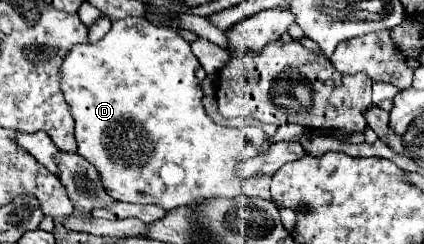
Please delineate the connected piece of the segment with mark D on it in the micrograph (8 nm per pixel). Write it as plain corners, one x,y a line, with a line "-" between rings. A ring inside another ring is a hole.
122,18
112,22
110,32
94,44
76,44
68,56
62,62
62,92
66,96
66,102
72,110
72,116
76,120
76,142
78,142
78,154
84,156
90,164
96,166
96,170
102,176
102,184
108,190
108,194
120,202
132,202
132,204
158,204
164,210
172,210
190,202
196,202
200,198
236,198
242,194
240,190
240,178
234,174
234,168
240,164
240,152
244,148
244,136
238,128
224,128
218,126
210,120
210,116
204,112
202,106
202,88
200,88
200,80
196,78
196,70
198,70
200,62
194,56
190,43
176,30
172,28
164,28
164,26
156,26
152,22
148,22
146,18

